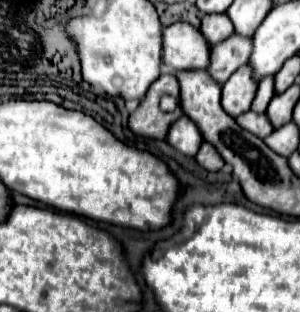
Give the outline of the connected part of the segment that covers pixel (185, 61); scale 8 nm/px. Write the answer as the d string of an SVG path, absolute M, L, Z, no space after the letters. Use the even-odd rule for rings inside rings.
M176 22L162 28L162 62L176 72L204 70L210 46L206 46L200 30L188 22Z

